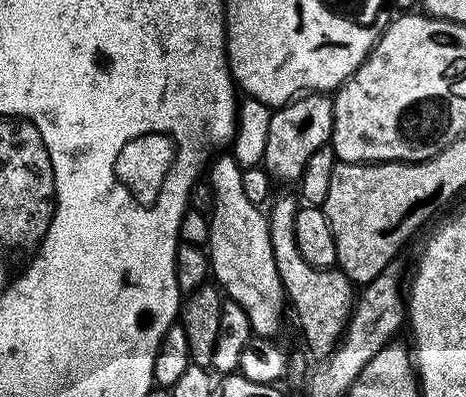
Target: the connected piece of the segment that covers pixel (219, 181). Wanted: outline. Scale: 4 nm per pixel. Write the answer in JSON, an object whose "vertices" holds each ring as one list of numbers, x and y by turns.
{"vertices":[[227,153,214,159,215,156,209,163,209,186,215,198,209,209,211,275,224,296,245,309,256,336,275,337,283,327,283,310,288,310,289,300,277,273,271,224,261,208,249,201,243,180,244,168,239,166,234,154]]}

